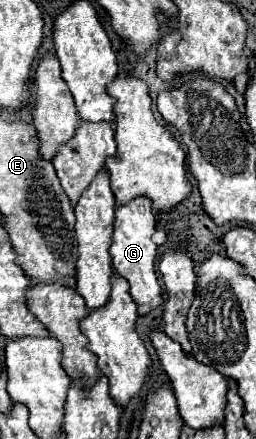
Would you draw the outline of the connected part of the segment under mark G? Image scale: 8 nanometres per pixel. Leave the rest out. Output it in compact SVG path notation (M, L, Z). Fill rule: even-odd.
M137 197L125 207L117 207L115 211L115 231L113 231L113 245L111 257L115 273L129 281L129 293L137 303L139 315L149 315L163 303L161 285L155 273L155 259L157 259L157 245L153 243L155 233L155 213L151 209L151 201L145 197Z

